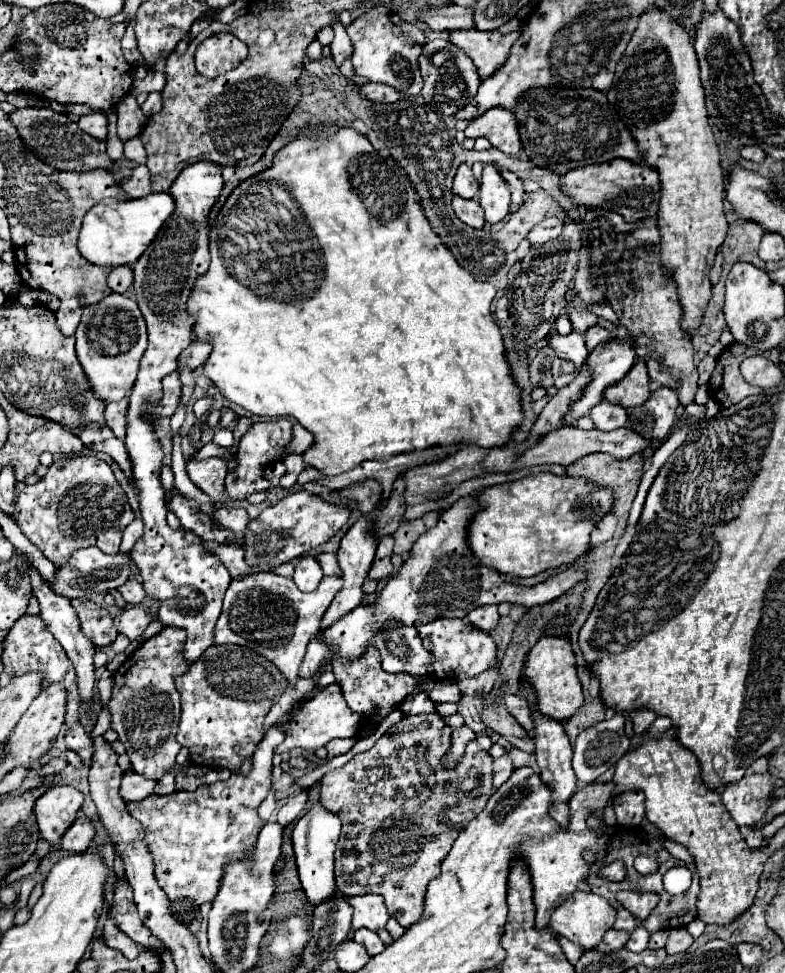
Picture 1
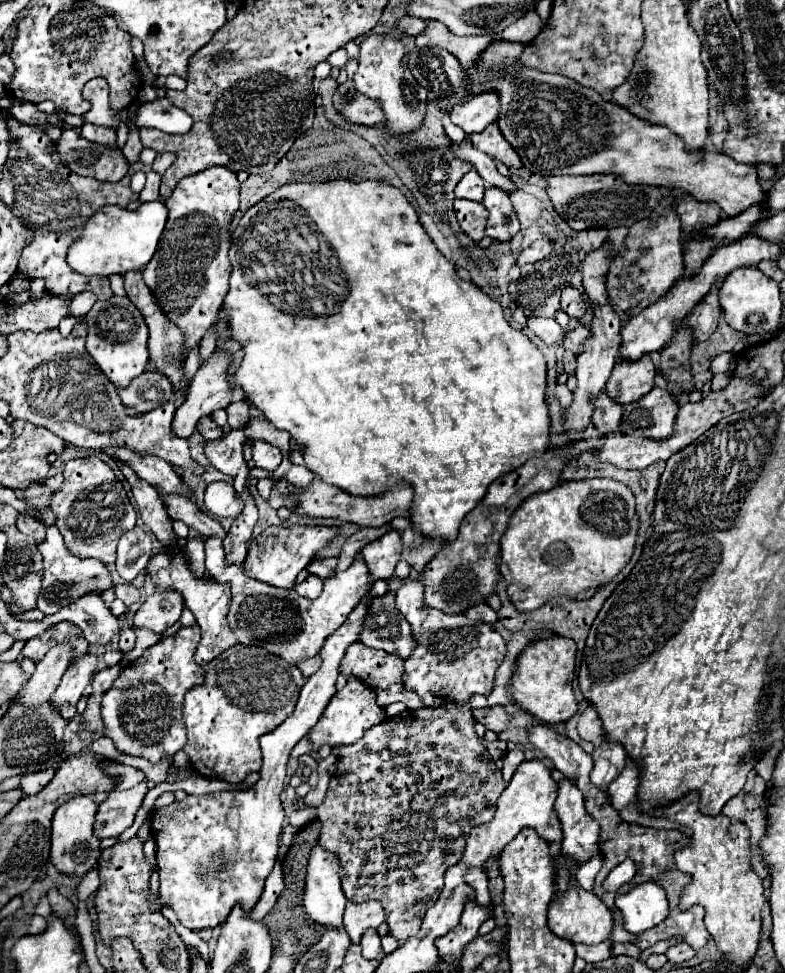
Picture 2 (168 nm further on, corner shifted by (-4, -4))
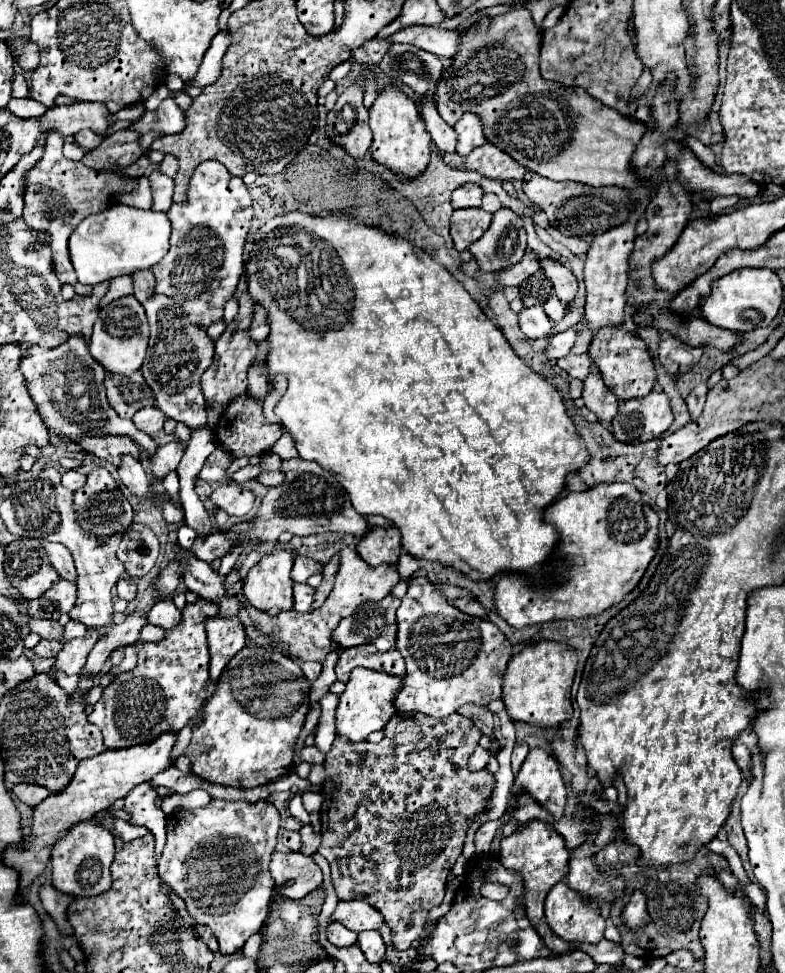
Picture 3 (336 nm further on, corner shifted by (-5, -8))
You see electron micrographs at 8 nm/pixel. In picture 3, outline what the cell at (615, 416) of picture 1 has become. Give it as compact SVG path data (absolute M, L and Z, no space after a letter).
M589 374L583 380L583 400L585 406L599 418L601 424L609 426L611 420L617 414L619 408L619 400L615 398L615 394L611 394L611 390L605 386L601 374Z

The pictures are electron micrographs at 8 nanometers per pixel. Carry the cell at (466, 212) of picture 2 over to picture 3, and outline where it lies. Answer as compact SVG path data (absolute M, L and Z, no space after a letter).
M459 208L451 216L451 238L459 252L479 240L491 224L491 214L481 208Z

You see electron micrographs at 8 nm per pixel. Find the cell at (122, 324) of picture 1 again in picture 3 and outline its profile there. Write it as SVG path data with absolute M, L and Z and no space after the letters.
M123 296L99 310L99 318L93 326L93 334L89 340L89 350L91 356L107 372L131 376L141 368L141 362L147 352L147 340L149 340L149 326L143 306L135 300L135 296Z

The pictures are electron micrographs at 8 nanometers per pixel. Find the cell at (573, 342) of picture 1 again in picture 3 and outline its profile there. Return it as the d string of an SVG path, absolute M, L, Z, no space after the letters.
M533 306L533 308L527 308L525 312L521 312L519 326L521 326L523 334L531 340L547 338L551 334L551 328L553 328L551 320L543 312L543 306Z

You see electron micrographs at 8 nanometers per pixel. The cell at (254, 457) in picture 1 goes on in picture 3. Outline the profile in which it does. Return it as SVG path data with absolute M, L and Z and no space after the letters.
M267 452L267 454L261 454L259 466L261 466L261 472L269 472L269 470L279 470L279 468L281 468L281 462L283 462L283 460L281 460L277 454Z

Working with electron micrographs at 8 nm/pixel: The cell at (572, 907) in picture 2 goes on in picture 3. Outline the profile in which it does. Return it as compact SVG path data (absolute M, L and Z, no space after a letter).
M559 882L545 898L545 918L549 928L567 942L597 944L603 940L605 920L595 904L579 892L571 892Z

